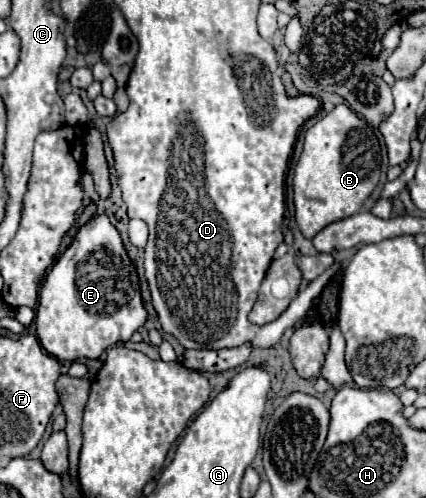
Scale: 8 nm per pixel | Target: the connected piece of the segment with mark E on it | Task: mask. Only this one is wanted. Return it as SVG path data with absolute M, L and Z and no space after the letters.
M105 214L95 216L77 232L71 246L45 276L35 316L37 338L59 360L95 360L105 348L131 340L145 320L147 312L139 292L139 278L121 236Z

